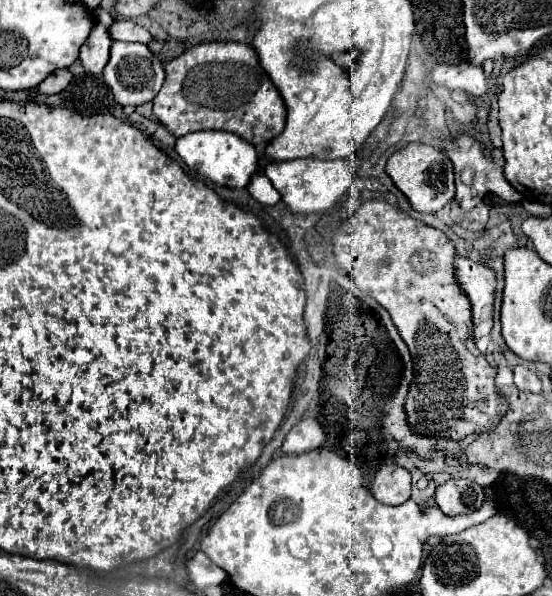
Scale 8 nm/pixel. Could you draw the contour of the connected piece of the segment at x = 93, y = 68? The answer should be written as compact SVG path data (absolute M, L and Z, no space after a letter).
M95 23L85 45L81 47L81 63L87 73L99 75L103 67L107 65L109 59L109 47L111 47L111 37L107 33L107 28L101 23Z

